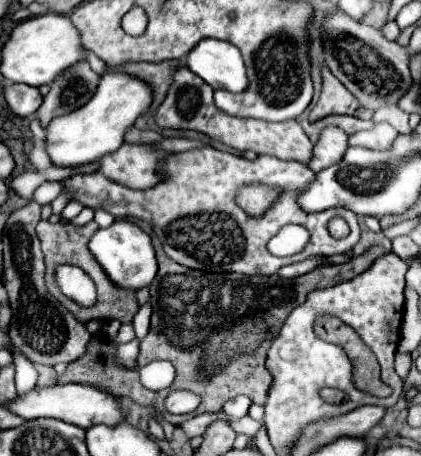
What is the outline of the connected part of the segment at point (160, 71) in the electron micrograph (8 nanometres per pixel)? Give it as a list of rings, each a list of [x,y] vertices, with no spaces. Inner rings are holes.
[[[178,60],[172,62],[160,62],[160,64],[148,64],[148,62],[124,62],[120,66],[108,66],[106,64],[106,72],[120,72],[120,74],[128,74],[132,78],[144,80],[154,94],[150,112],[156,112],[156,108],[162,104],[166,90],[172,82],[172,72],[178,66]]]

